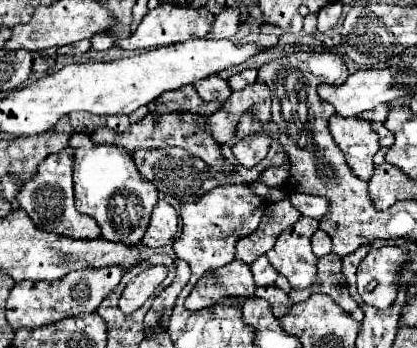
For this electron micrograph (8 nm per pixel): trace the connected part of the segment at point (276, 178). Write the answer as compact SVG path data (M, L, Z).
M286 164L286 168L268 168L266 176L262 176L262 182L266 186L286 186L286 180L290 176L288 170L290 170L290 164Z

